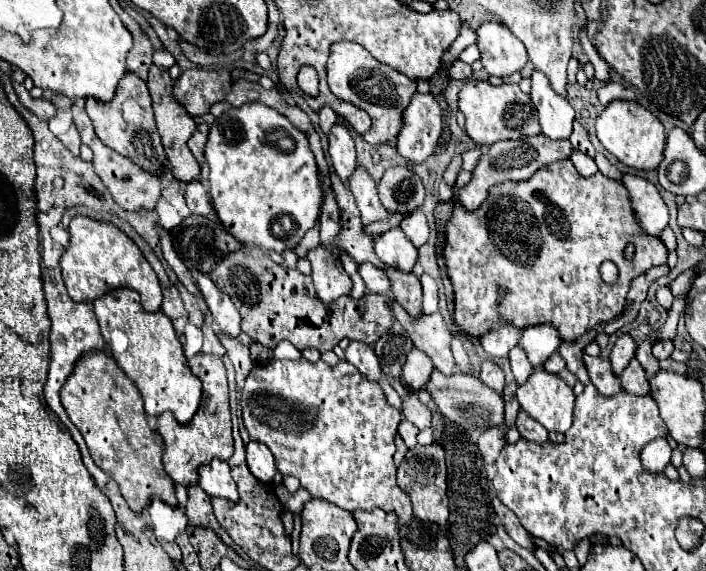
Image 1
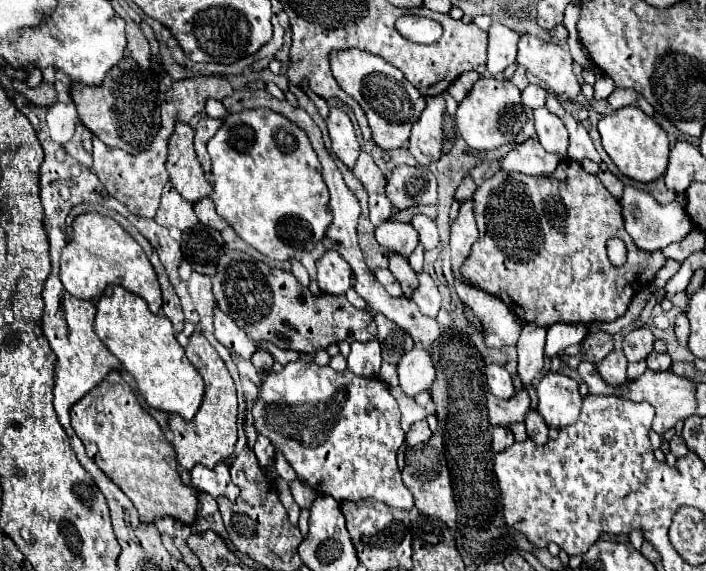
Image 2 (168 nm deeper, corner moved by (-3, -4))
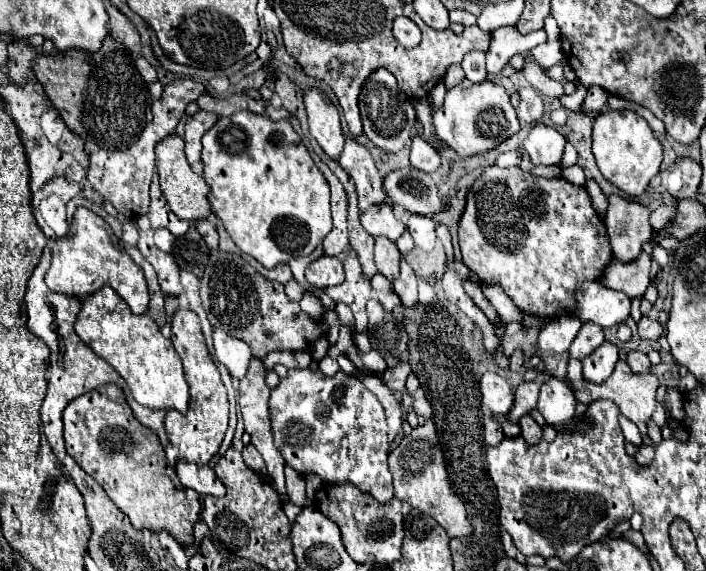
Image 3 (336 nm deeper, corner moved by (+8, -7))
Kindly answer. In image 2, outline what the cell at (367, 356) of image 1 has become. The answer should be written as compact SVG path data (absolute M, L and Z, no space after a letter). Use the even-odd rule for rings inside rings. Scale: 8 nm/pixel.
M371 340L367 344L351 344L351 352L347 356L347 368L355 372L357 376L365 378L377 378L381 368L381 348L377 340Z

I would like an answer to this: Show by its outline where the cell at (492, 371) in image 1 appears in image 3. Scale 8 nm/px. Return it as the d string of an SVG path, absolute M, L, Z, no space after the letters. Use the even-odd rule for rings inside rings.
M484 373L480 381L482 391L482 403L488 405L488 409L494 415L508 415L514 403L514 389L510 383L500 377L498 373Z

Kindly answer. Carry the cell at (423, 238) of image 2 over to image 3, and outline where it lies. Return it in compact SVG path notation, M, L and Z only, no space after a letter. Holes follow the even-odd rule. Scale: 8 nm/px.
M410 215L408 219L408 231L414 237L414 243L424 249L424 251L432 251L434 243L436 243L436 223L430 217L422 217L422 215Z

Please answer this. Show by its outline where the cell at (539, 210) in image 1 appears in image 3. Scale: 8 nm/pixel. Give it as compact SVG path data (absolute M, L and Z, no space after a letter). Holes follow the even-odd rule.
M486 167L468 189L466 209L460 219L460 249L464 265L478 275L482 283L500 283L512 301L538 317L572 315L576 309L574 291L586 279L600 279L606 263L612 261L606 227L590 205L584 187L560 179L544 179L522 171L520 167Z

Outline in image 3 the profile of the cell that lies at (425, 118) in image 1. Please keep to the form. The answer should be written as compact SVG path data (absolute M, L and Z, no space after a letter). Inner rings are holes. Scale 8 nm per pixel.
M414 137L412 147L410 147L410 163L412 163L412 167L416 167L420 171L432 173L432 171L436 171L440 167L440 155L424 139Z

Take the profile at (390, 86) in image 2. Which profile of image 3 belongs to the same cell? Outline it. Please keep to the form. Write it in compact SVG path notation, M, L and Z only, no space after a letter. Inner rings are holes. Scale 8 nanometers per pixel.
M376 69L364 83L360 93L360 113L362 113L362 125L364 135L380 149L386 151L400 151L406 141L412 137L412 129L416 123L416 111L410 103L410 99L404 95L404 91L398 89L396 77L390 75L386 69Z

